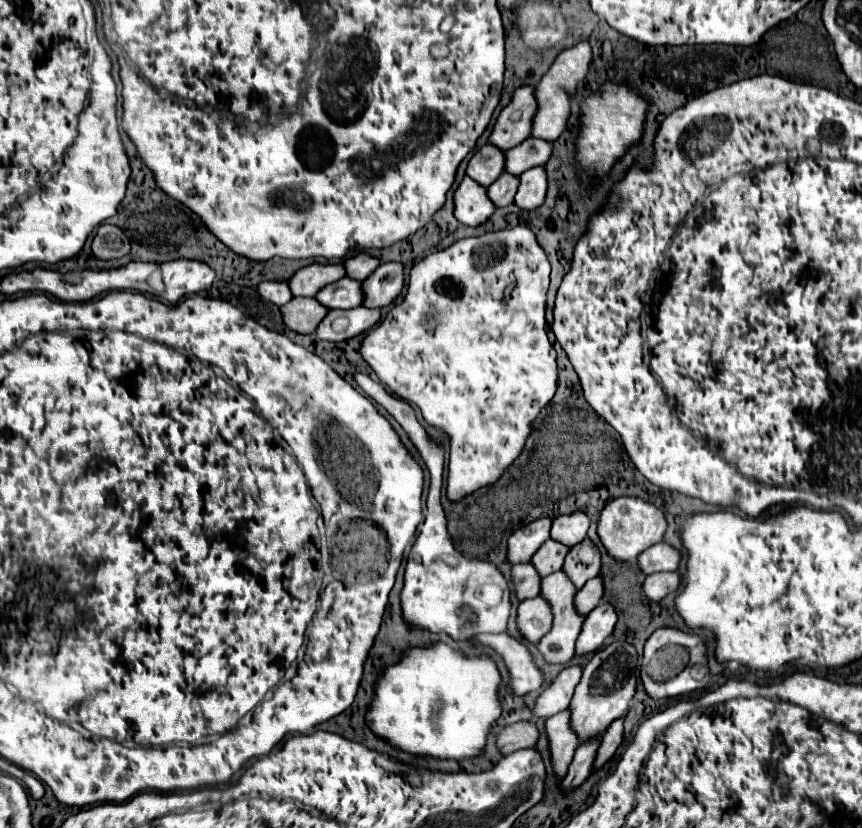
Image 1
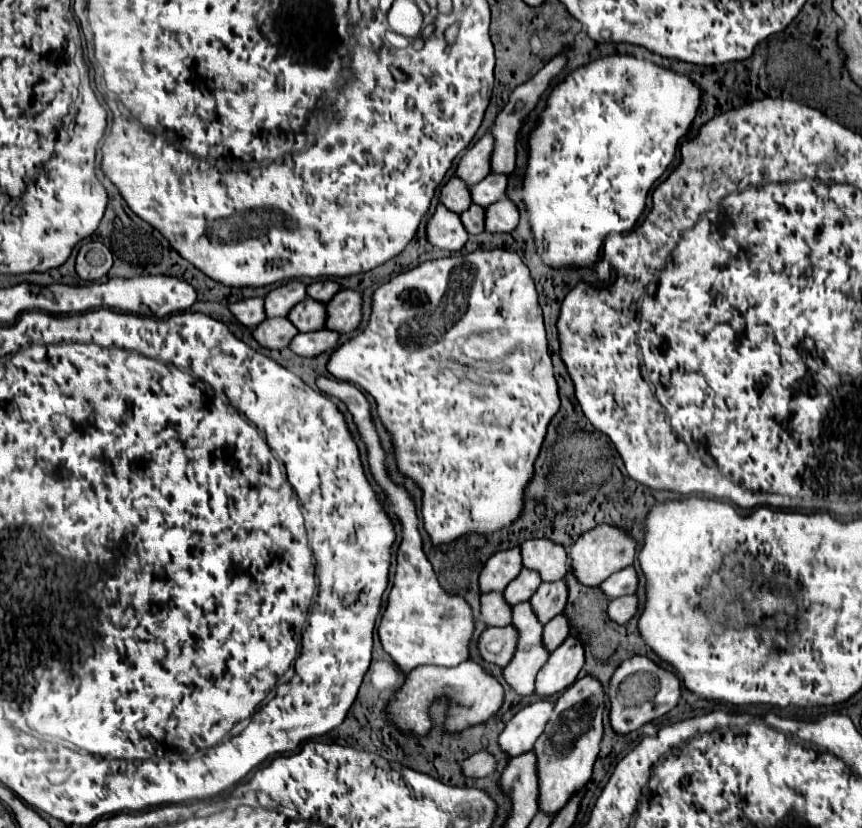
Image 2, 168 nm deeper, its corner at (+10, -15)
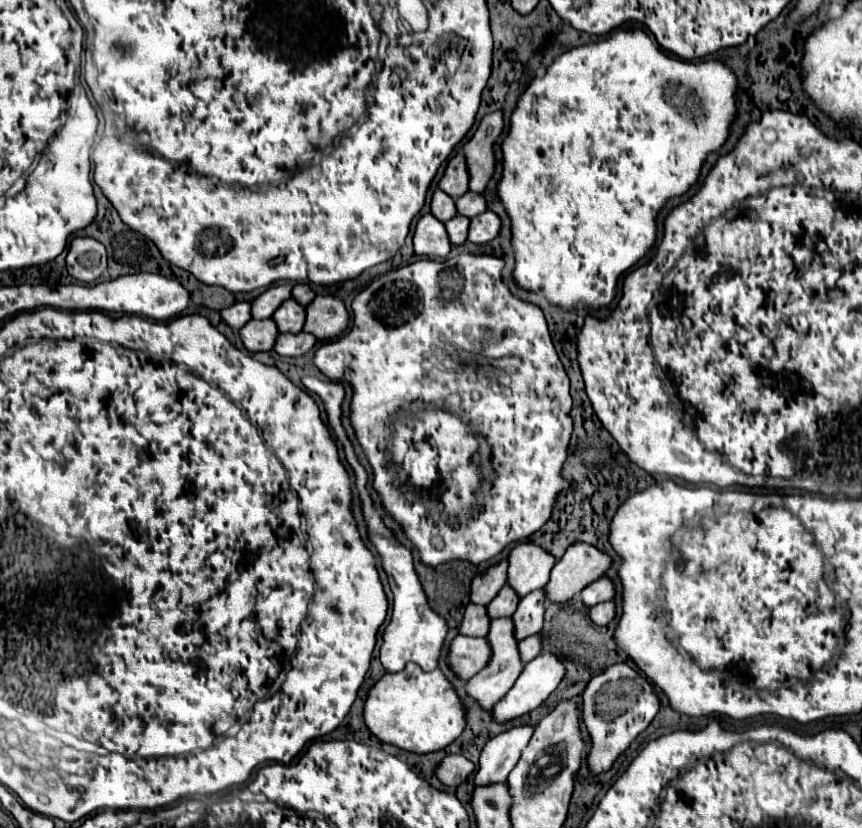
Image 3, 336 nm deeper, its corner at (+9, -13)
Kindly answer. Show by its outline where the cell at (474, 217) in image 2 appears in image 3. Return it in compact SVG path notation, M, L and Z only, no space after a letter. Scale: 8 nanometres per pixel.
M460 215L452 217L450 221L446 221L446 233L448 233L452 245L462 245L462 243L466 243L468 225L470 225L470 219L468 219L468 217L460 217Z

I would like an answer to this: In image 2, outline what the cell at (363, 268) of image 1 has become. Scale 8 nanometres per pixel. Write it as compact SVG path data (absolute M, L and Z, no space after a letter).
M333 279L315 281L307 287L307 295L311 295L317 301L323 301L323 303L329 303L329 299L333 299L333 295L337 295L337 291L341 291L341 285Z

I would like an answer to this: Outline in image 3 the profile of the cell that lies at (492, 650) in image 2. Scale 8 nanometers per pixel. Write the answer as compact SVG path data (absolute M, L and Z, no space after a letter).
M456 635L448 647L446 663L458 679L470 679L490 659L490 645L482 637Z

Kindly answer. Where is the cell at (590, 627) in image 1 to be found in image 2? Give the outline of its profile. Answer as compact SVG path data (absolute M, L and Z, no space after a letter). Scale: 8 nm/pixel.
M569 635L561 647L557 647L545 667L537 675L535 691L541 697L549 697L567 689L579 675L585 663L585 647L579 637Z

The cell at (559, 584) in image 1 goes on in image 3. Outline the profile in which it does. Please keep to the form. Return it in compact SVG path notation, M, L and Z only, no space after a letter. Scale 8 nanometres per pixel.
M510 617L494 619L490 623L490 633L486 635L486 639L492 645L490 647L490 651L492 651L490 661L480 673L476 673L476 677L466 681L466 693L468 693L468 697L472 697L480 705L480 709L490 711L492 705L496 701L500 701L508 693L508 689L514 685L514 681L518 679L518 673L522 673L524 663L520 661L520 655L518 655L518 643L514 639L514 625L512 625Z

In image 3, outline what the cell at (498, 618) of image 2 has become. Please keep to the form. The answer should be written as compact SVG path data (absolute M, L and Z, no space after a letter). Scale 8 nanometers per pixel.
M470 603L464 611L464 619L458 631L460 635L468 635L468 637L484 637L488 633L488 627L490 627L490 619L486 615L486 607Z

